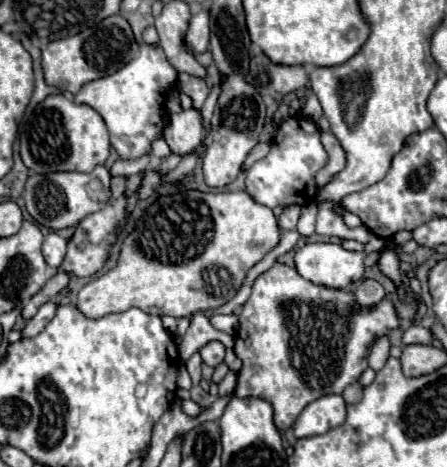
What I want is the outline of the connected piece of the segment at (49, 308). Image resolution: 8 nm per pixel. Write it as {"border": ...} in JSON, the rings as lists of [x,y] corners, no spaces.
{"border":[[[47,302],[39,308],[39,312],[25,324],[23,328],[23,336],[25,338],[31,338],[31,336],[37,336],[53,318],[55,318],[55,312],[57,312],[59,304],[57,302]]]}

